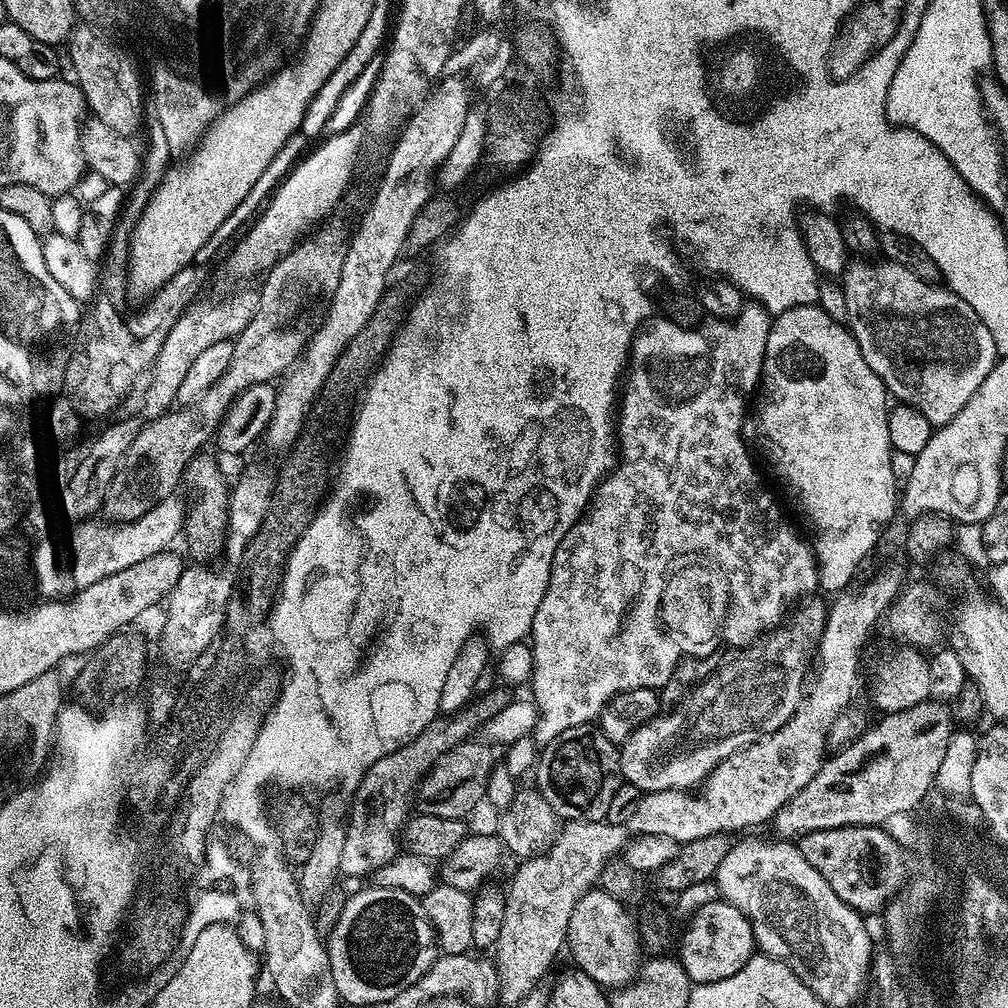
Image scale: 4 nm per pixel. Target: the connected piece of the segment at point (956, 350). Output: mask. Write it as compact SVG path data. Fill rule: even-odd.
M853 259L842 277L844 293L846 294L846 310L848 311L847 327L862 350L862 358L866 358L866 362L870 362L870 370L874 370L874 374L878 374L878 378L882 378L882 382L888 387L889 393L899 403L917 408L933 426L950 422L954 418L954 414L958 414L958 410L962 410L962 406L966 406L966 402L970 402L974 390L978 390L978 386L982 386L986 374L990 374L990 370L996 365L998 353L994 346L994 338L990 338L990 330L986 330L982 318L978 318L978 314L974 314L970 305L962 302L962 298L958 298L958 294L954 294L951 288L941 286L939 283L937 283L938 285L920 284L920 276L914 269L907 268L904 264L895 264L892 260L880 260L877 264L867 264L864 260L867 259Z

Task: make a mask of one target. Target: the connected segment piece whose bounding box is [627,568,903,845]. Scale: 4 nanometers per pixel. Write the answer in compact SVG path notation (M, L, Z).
M884 568L879 574L874 575L870 580L866 581L860 588L860 590L848 590L843 593L839 593L833 600L832 604L829 603L827 621L823 626L822 638L819 640L819 646L817 648L816 662L818 662L818 670L814 678L814 682L807 687L805 694L801 697L801 700L798 706L795 708L795 714L791 716L790 719L785 722L778 730L769 732L767 734L761 735L760 739L753 740L752 743L747 744L744 748L739 748L734 754L730 754L724 760L719 761L716 765L716 769L706 777L703 784L699 785L692 790L681 790L675 788L674 790L662 790L661 792L645 792L644 800L638 806L638 814L634 814L634 818L629 822L628 831L629 833L635 834L637 837L642 835L665 835L669 838L676 840L677 844L685 844L690 842L694 838L706 838L706 834L718 834L723 832L725 834L733 834L732 832L740 832L743 828L752 828L755 824L765 824L767 825L771 821L772 817L776 816L778 810L790 802L790 798L794 798L794 794L798 794L798 790L802 790L802 786L806 786L806 782L810 782L810 778L814 778L814 774L818 774L821 764L824 763L826 756L825 753L820 753L820 743L823 740L826 740L826 733L831 729L833 722L843 715L849 704L854 688L856 686L856 678L858 676L858 664L860 662L860 652L866 642L866 638L874 624L874 622L880 617L880 619L887 613L889 605L896 600L896 597L899 596L899 591L902 587L903 581L900 576L900 572L896 568Z

